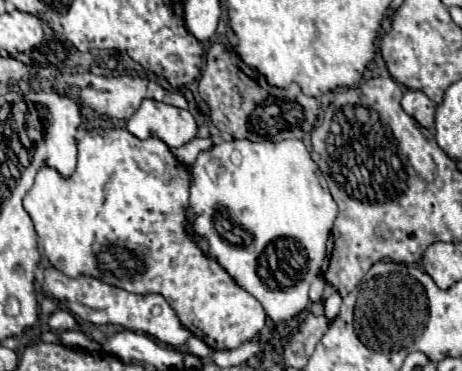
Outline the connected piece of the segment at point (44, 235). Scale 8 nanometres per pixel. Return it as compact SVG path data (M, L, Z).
M94 127L94 129L88 129L84 133L80 133L78 137L78 165L76 165L76 171L70 175L70 177L62 177L56 169L50 169L48 165L44 165L38 173L36 173L36 179L34 179L34 185L32 189L26 193L24 197L24 209L26 213L30 215L34 227L36 227L36 233L38 233L38 241L40 241L40 247L44 249L46 257L50 259L50 263L62 271L64 275L68 277L78 277L78 275L92 275L92 277L98 277L110 285L116 285L116 287L122 287L130 293L160 293L166 297L166 301L172 305L172 309L176 311L178 319L182 321L182 325L186 329L190 329L192 335L200 337L210 349L236 349L240 347L242 343L246 341L252 341L260 329L264 327L266 323L266 313L260 305L260 301L256 297L252 297L250 293L246 293L242 287L238 287L234 283L234 279L226 273L226 269L222 269L218 265L218 261L206 257L198 245L186 235L184 231L184 221L186 221L186 207L188 207L188 191L190 187L190 173L188 173L188 167L184 167L168 149L168 145L164 141L160 141L158 137L148 137L148 139L138 139L134 137L132 133L128 133L126 129L102 129L102 127Z

